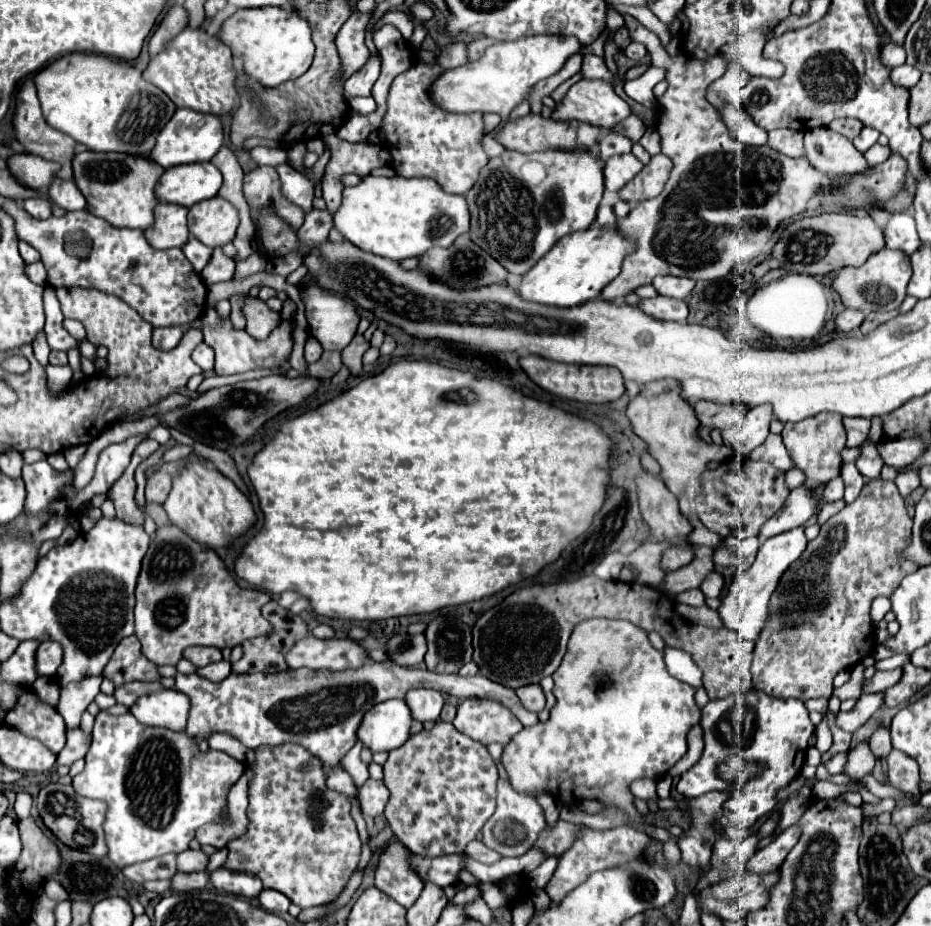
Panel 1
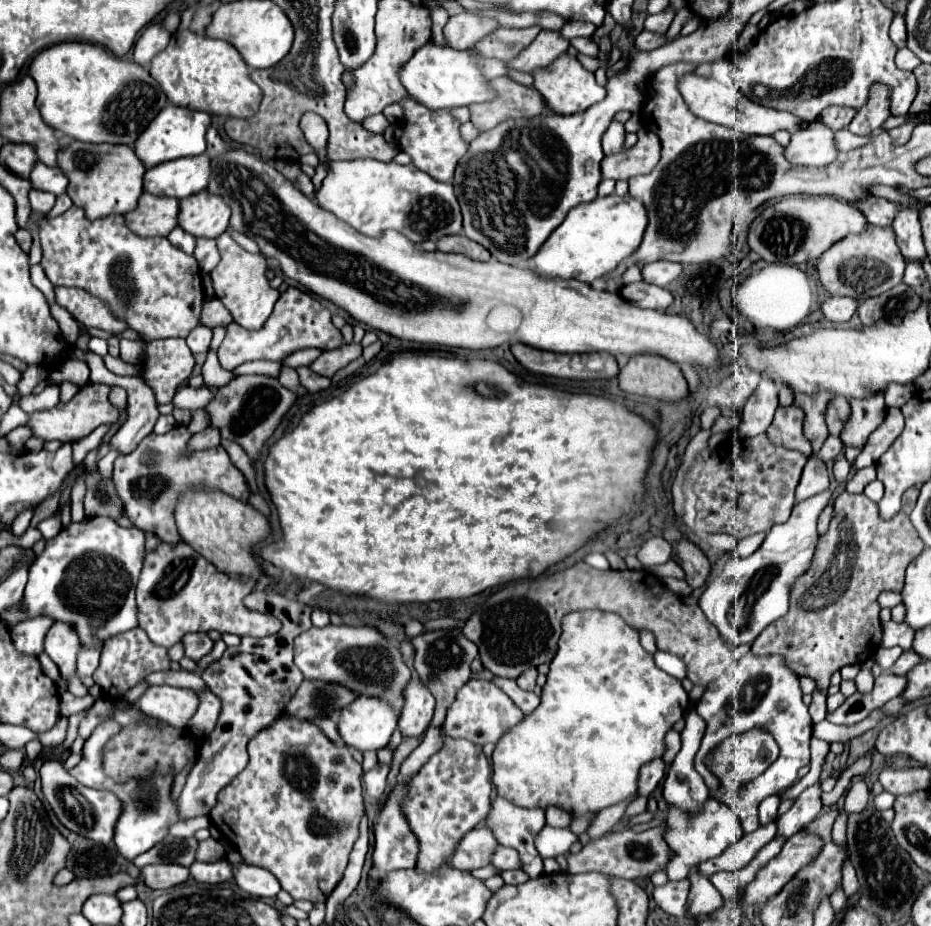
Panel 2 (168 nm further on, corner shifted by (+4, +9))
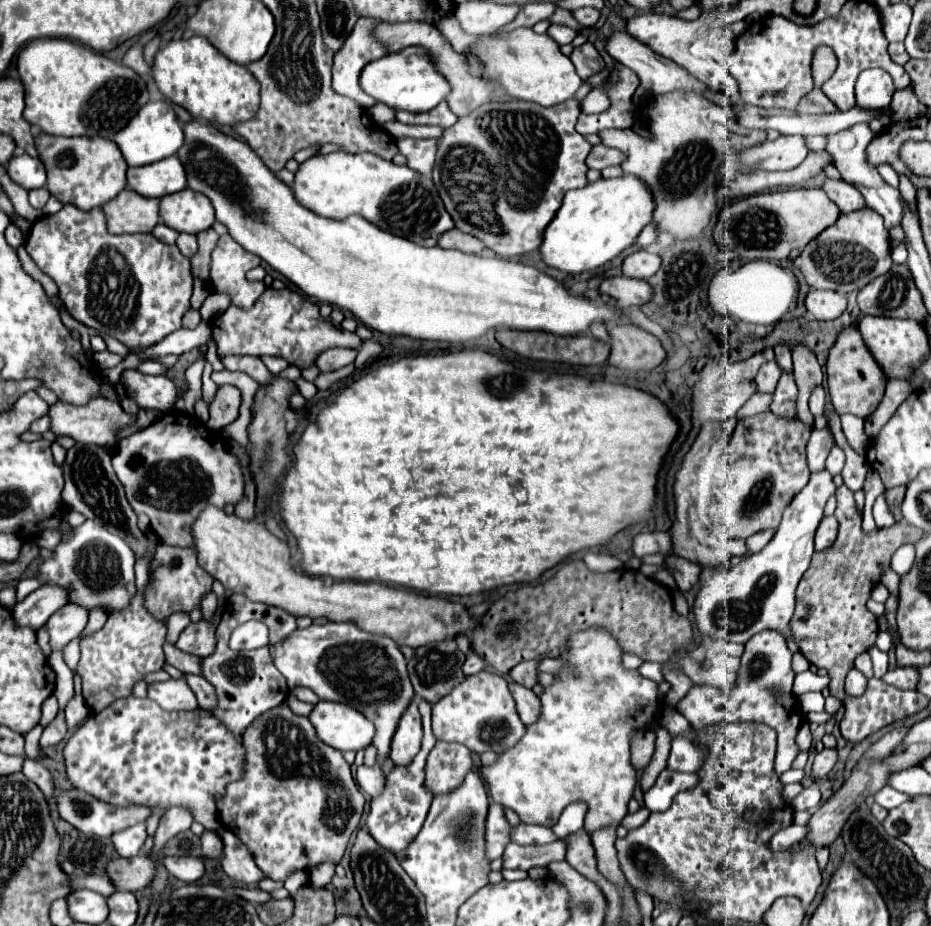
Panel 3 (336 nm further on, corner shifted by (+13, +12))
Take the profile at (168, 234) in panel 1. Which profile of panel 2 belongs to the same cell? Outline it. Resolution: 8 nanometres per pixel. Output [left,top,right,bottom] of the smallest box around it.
[125,192,179,238]

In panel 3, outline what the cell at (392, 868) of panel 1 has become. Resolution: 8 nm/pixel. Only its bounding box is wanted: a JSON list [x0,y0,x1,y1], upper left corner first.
[366,699,436,851]

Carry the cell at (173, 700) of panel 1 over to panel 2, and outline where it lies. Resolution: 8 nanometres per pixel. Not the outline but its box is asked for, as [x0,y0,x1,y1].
[135,686,197,728]

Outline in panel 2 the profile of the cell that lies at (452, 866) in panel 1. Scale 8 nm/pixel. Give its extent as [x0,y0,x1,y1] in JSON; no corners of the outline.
[451,828,497,870]

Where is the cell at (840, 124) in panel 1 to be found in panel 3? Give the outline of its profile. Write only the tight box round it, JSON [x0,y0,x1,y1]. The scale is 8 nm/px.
[796,87,836,113]

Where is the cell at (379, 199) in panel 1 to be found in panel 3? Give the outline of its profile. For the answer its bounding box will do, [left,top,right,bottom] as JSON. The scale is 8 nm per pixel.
[292,153,454,243]

